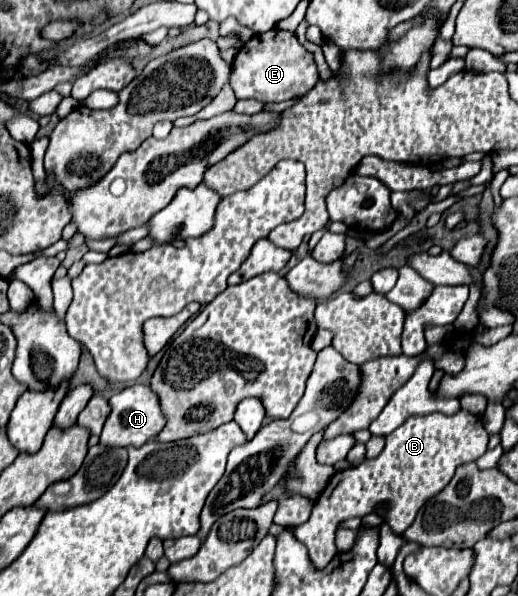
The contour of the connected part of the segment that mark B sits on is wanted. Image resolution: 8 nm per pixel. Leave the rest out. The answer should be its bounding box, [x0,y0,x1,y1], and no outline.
[293,411,487,569]

